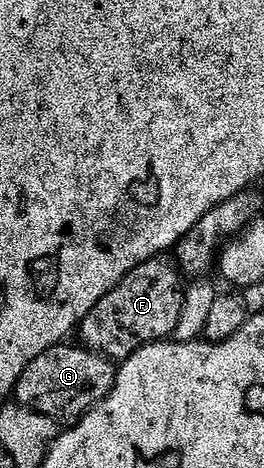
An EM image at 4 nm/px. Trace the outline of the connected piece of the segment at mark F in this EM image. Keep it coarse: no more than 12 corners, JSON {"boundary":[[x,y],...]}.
{"boundary":[[171,260],[134,267],[78,326],[122,363],[167,341],[185,286]]}

